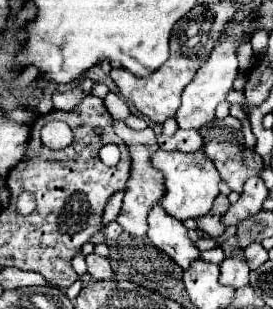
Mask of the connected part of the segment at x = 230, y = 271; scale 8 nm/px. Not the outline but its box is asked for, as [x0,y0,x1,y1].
[219,255,249,287]

